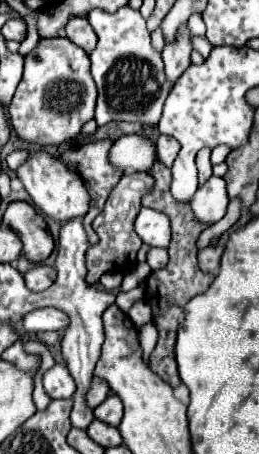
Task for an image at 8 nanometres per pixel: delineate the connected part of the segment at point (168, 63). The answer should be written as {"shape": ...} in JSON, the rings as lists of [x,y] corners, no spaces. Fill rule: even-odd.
{"shape":[[[183,26],[179,30],[177,42],[173,42],[173,46],[165,46],[163,50],[163,62],[165,62],[165,76],[171,84],[177,82],[177,78],[189,68],[189,56],[191,56],[191,38],[189,38],[189,30],[187,26]]]}

